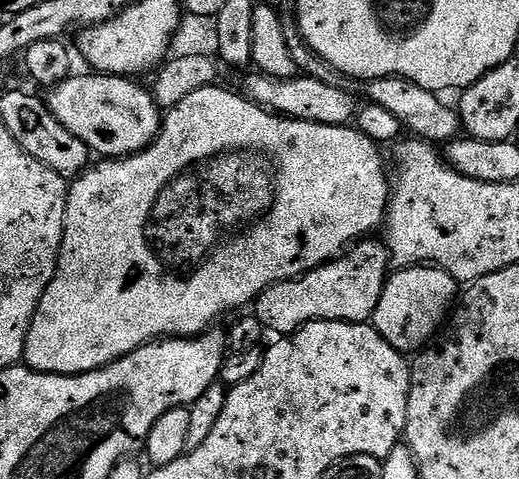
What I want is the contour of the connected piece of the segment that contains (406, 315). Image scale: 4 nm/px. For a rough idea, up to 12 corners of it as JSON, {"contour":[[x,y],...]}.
{"contour":[[442,267],[395,270],[372,325],[417,353],[460,295]]}

